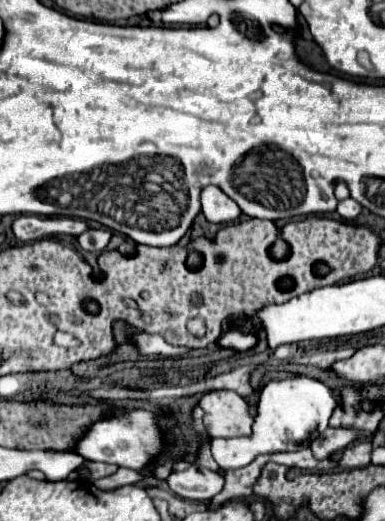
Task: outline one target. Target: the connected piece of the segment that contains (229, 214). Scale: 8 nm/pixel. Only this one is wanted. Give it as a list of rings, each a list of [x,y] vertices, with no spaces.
[[[217,186],[203,188],[203,192],[201,192],[201,204],[203,204],[205,218],[209,222],[215,222],[215,224],[233,222],[241,214],[239,206],[227,194],[223,194]]]

